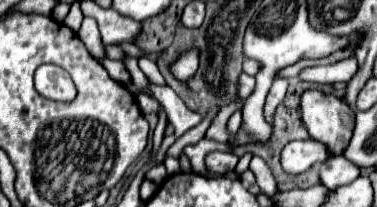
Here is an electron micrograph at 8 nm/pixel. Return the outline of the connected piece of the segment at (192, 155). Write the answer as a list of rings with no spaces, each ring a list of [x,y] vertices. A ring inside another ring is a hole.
[[[200,140],[198,144],[194,144],[194,146],[186,146],[184,148],[184,154],[188,156],[188,160],[190,160],[190,164],[192,164],[192,170],[196,172],[196,174],[200,174],[200,176],[210,176],[208,174],[208,170],[206,170],[206,164],[204,164],[204,160],[206,160],[206,156],[210,154],[210,152],[214,152],[214,150],[230,150],[226,144],[218,144],[218,142],[214,142],[214,140]]]

